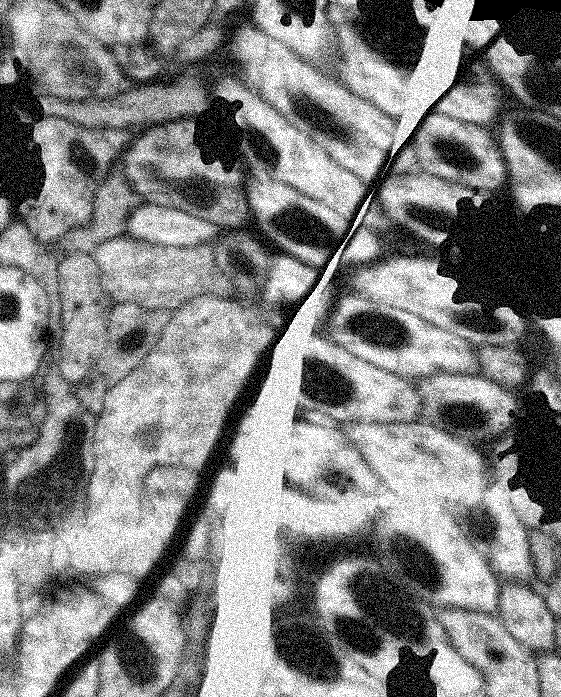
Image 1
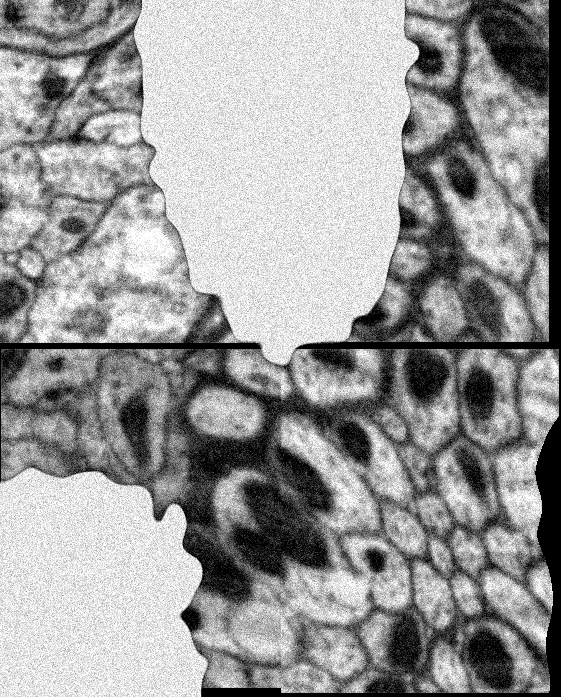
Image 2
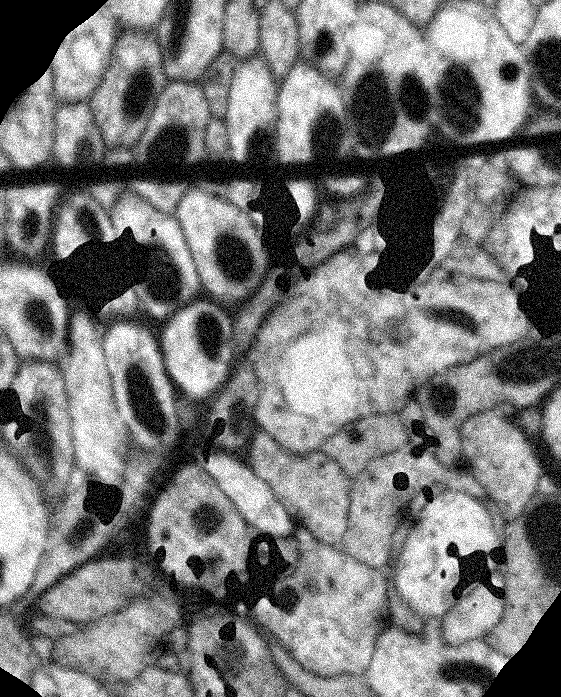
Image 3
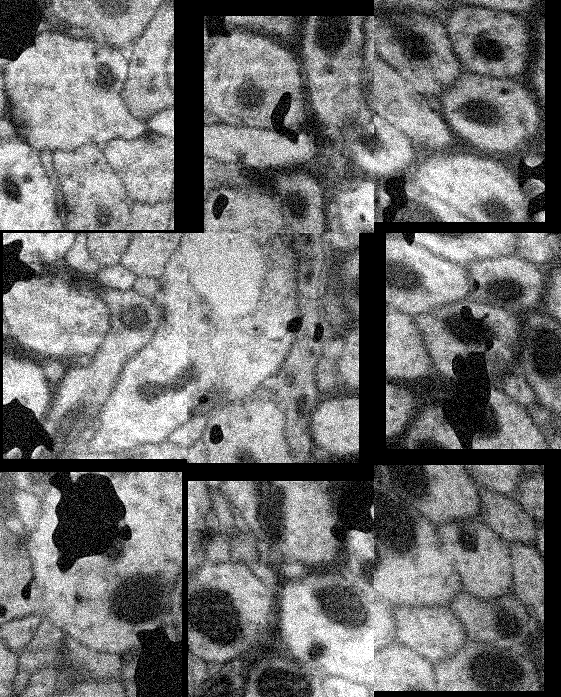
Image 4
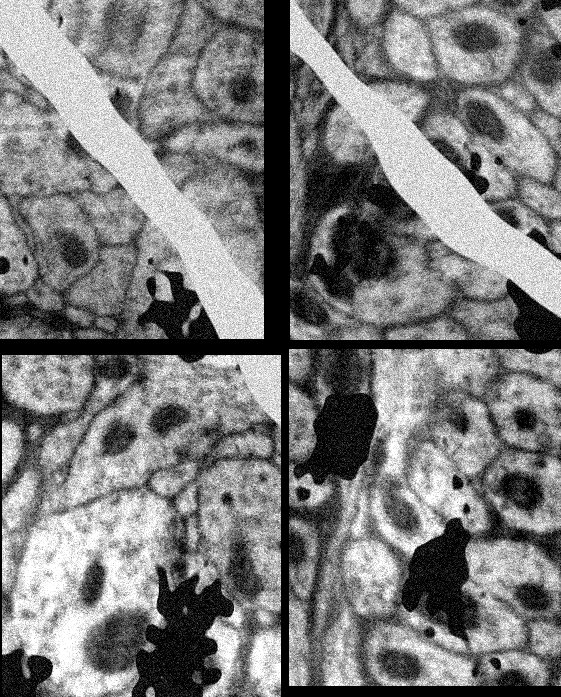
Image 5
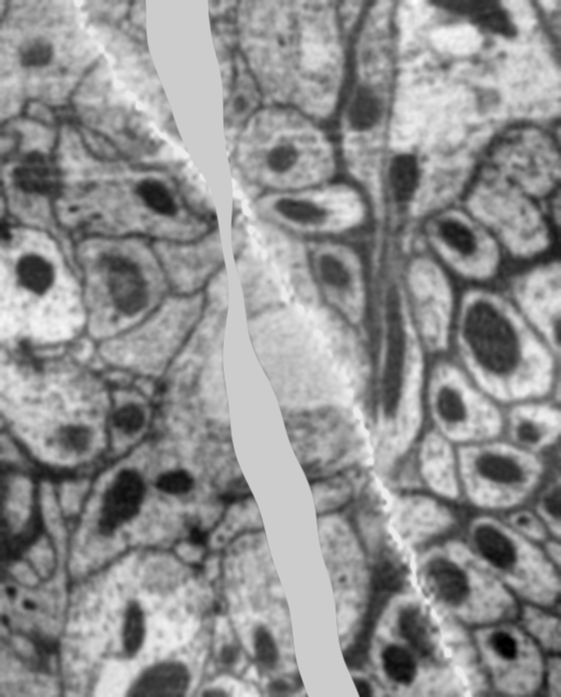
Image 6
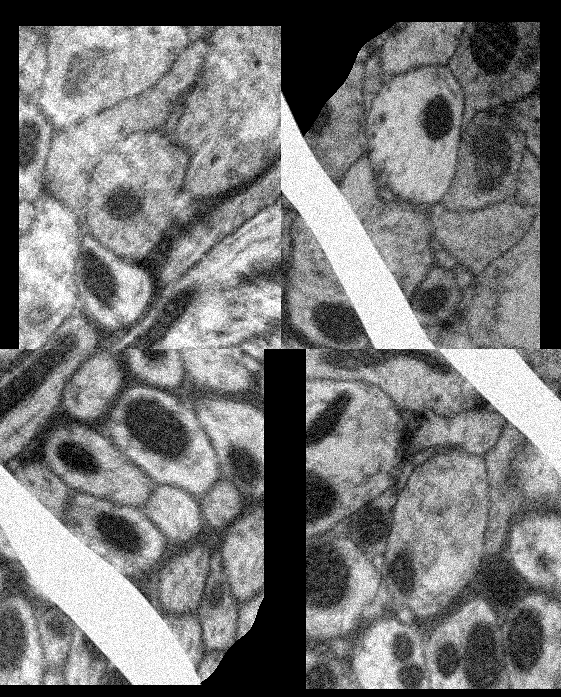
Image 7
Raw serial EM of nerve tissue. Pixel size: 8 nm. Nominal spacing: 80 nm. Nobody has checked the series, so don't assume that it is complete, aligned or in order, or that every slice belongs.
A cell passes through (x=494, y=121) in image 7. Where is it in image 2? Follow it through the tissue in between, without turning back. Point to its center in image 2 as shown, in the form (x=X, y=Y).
(x=21, y=215)

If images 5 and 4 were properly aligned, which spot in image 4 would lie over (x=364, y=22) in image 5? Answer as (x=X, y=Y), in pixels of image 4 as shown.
(x=335, y=340)

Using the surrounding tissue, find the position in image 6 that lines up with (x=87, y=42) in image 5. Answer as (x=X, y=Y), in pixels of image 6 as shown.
(x=107, y=121)

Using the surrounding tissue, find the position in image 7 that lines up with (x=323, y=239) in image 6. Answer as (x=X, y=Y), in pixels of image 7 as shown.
(x=85, y=307)

